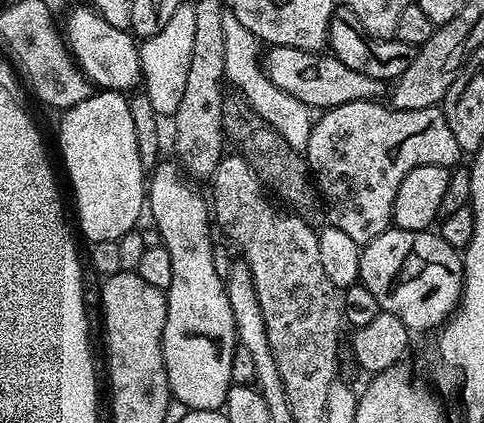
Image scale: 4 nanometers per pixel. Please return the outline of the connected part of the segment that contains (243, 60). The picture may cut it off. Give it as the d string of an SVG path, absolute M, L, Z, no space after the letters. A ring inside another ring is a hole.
M226 16L225 27L229 34L228 56L231 58L225 63L225 81L237 88L234 90L248 101L249 106L276 133L283 135L283 139L287 139L289 146L295 150L304 151L314 123L309 106L299 103L299 99L287 95L287 91L279 91L279 87L275 87L275 83L271 83L271 79L266 75L263 68L262 46L257 37L251 35L251 31L247 31L247 27L243 27L243 23L239 23L237 17Z

